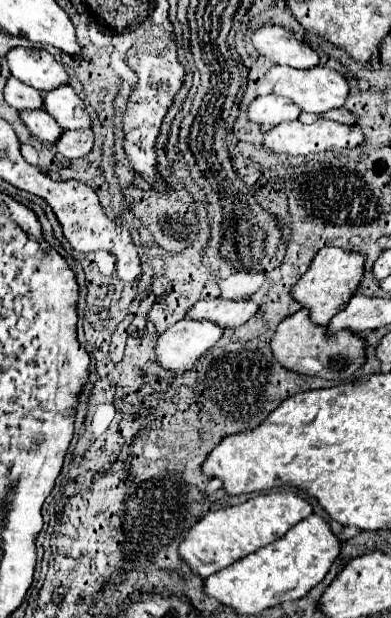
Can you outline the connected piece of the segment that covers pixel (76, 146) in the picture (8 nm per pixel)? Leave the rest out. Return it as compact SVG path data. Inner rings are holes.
M67 129L61 133L57 141L57 151L67 159L79 159L89 153L93 147L93 131L91 129Z

